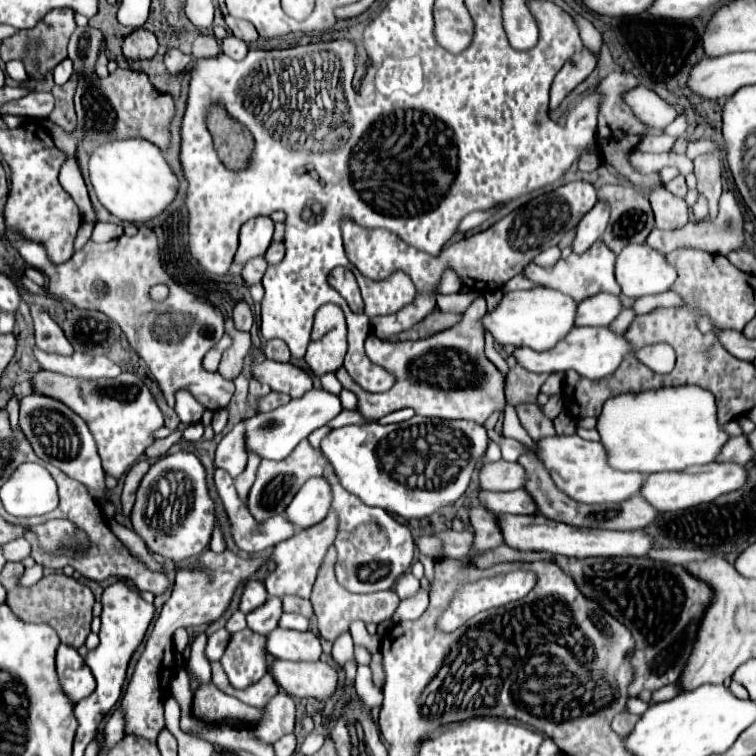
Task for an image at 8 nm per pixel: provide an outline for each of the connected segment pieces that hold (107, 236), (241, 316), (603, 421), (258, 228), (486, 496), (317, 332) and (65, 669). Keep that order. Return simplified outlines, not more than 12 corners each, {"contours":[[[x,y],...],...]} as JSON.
{"contours":[[[97,222],[91,240],[107,242],[123,234],[121,224]],[[245,302],[233,310],[233,322],[239,332],[249,332],[253,312]],[[697,386],[621,394],[597,430],[617,470],[709,464],[729,434]],[[269,216],[247,220],[241,228],[235,264],[263,256],[271,244]],[[527,490],[481,492],[497,514],[539,514]],[[325,304],[315,314],[305,354],[317,378],[337,372],[347,352],[343,310]],[[57,648],[57,678],[71,704],[95,690],[79,652]]]}

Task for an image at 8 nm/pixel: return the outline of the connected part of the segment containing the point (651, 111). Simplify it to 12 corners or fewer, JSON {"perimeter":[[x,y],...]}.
{"perimeter":[[645,86],[625,102],[645,124],[669,126],[679,112]]}

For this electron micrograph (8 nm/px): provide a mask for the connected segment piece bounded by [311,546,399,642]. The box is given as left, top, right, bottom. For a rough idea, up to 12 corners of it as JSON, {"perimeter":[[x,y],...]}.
{"perimeter":[[335,548],[319,568],[311,604],[333,642],[353,618],[379,624],[399,606],[395,592],[351,594],[337,584]]}

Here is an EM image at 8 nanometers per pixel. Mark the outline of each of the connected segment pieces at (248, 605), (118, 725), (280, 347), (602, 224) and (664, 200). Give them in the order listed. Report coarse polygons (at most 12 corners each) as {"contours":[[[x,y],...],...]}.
{"contours":[[[247,580],[239,610],[249,614],[265,600],[267,590],[259,580]],[[121,706],[105,724],[107,746],[125,736],[125,712]],[[279,338],[265,340],[263,354],[275,362],[289,362],[287,344]],[[597,202],[577,224],[573,254],[587,252],[609,222],[605,202]],[[665,188],[649,194],[657,228],[679,230],[689,222],[685,200]]]}

